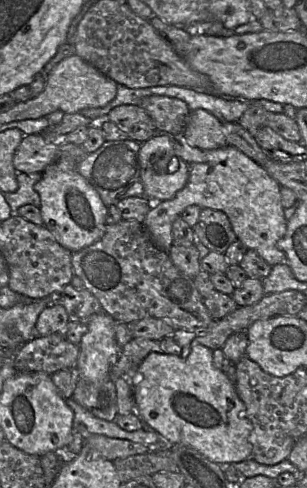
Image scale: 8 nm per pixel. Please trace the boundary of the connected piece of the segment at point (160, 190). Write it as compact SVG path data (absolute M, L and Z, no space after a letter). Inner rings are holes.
M157 132L153 137L141 143L138 151L138 160L144 197L151 202L172 199L188 182L189 164L176 155L170 135L167 133Z

